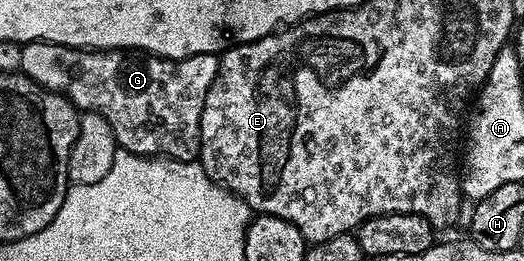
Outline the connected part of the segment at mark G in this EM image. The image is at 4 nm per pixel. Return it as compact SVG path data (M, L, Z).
M30 41L21 51L19 72L33 79L33 83L68 97L72 105L83 113L96 113L104 117L111 125L118 148L139 153L142 157L172 157L174 161L195 161L201 143L201 111L205 107L205 95L209 95L209 87L219 70L219 58L220 54L217 53L202 53L174 61L154 57L151 53L125 49L88 51L57 43Z

